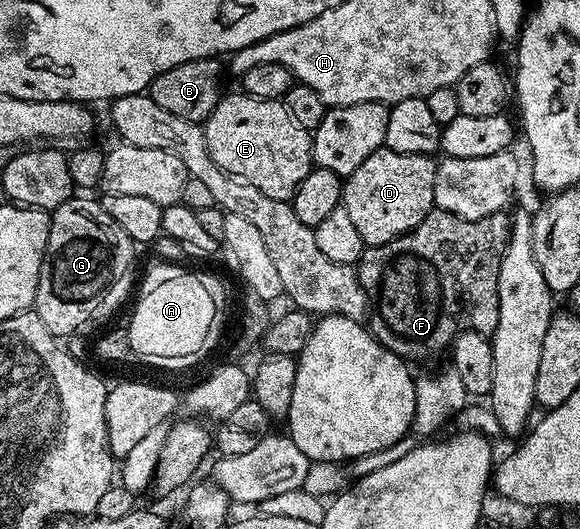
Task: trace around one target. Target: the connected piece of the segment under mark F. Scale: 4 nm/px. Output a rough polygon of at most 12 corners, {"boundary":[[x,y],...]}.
{"boundary":[[433,209],[355,264],[405,361],[498,325],[504,211]]}

